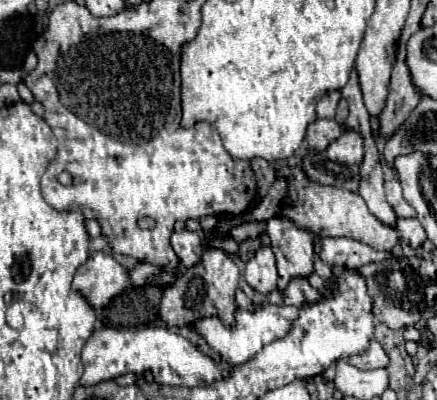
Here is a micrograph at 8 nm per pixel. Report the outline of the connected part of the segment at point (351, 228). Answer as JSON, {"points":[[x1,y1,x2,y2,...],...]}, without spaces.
{"points":[[283,166,279,170,289,180,289,196,293,200,291,206,283,206,283,216,291,218,299,228,309,230,313,234,319,234,321,238,353,238,357,242,363,242,375,250,393,250,395,244,399,244,399,230,395,226,387,226,379,222,359,198,359,192,341,190,335,186,321,186,315,182,309,182,309,178,295,166]]}

